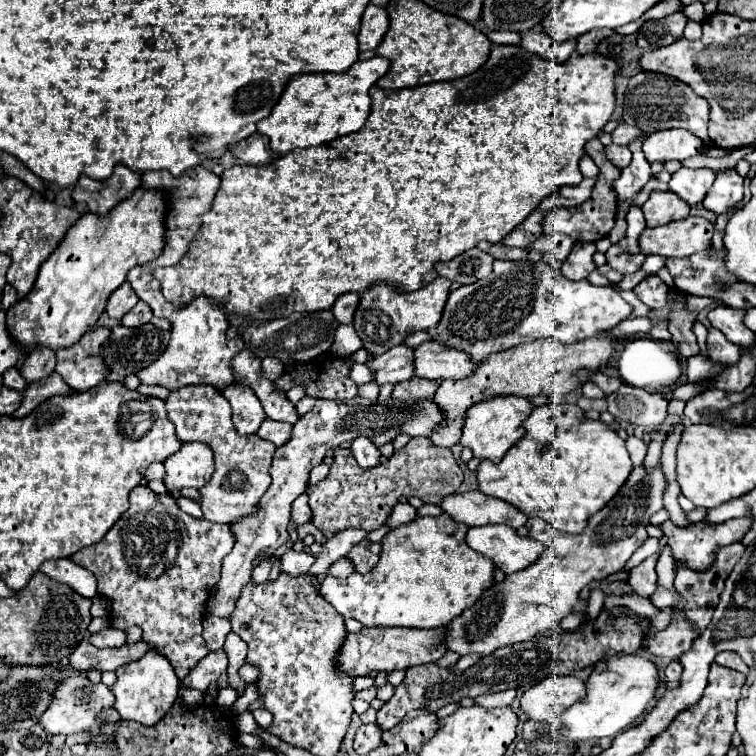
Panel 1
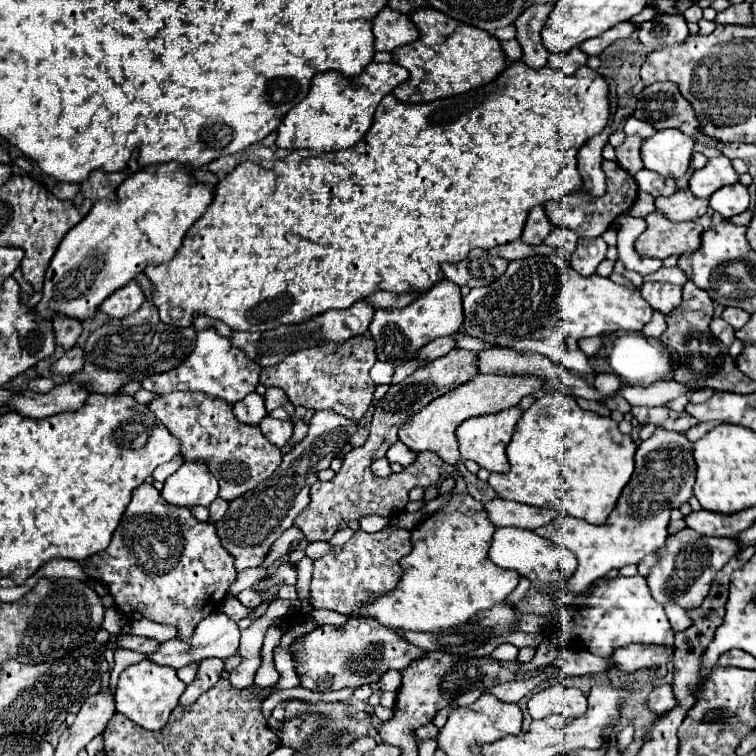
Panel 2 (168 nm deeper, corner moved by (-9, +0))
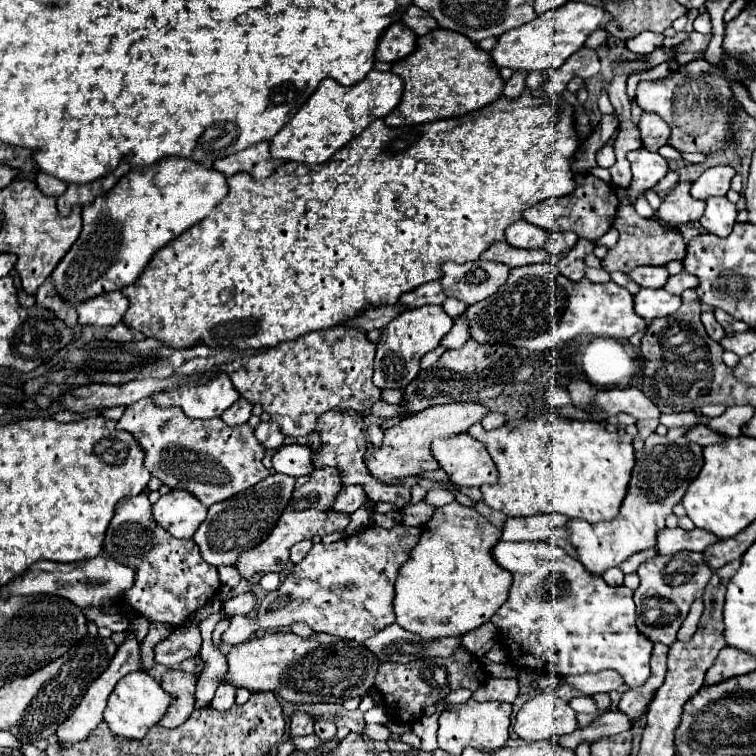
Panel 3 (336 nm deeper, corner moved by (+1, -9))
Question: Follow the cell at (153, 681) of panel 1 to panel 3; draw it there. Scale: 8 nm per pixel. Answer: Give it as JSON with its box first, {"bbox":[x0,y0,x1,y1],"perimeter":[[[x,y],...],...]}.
{"bbox":[105,670,171,740],"perimeter":[[[137,670],[137,672],[123,676],[117,682],[115,690],[109,696],[107,708],[105,708],[105,722],[109,724],[113,734],[123,736],[123,738],[141,740],[145,738],[149,728],[155,726],[163,718],[169,704],[171,704],[171,696],[161,688],[161,684],[155,678],[151,678],[147,672]]]}

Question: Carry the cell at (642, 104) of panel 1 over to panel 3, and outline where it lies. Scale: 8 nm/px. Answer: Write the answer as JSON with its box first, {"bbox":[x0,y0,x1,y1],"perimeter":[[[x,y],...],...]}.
{"bbox":[639,112,671,152],"perimeter":[[[643,112],[641,122],[639,122],[641,138],[643,138],[643,148],[657,152],[661,146],[667,146],[667,140],[671,136],[671,128],[667,122],[653,112]]]}

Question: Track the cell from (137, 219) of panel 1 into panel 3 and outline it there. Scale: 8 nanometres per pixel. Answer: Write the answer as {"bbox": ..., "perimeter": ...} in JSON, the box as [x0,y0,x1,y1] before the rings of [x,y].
{"bbox":[49,158,227,304],"perimeter":[[[173,158],[173,162],[149,168],[133,168],[107,194],[101,194],[93,204],[83,206],[83,230],[49,276],[57,294],[69,304],[81,304],[107,290],[121,290],[123,286],[137,282],[153,254],[167,246],[173,238],[181,236],[187,228],[207,218],[213,206],[225,198],[227,190],[227,180],[221,172],[209,170],[185,158]]]}

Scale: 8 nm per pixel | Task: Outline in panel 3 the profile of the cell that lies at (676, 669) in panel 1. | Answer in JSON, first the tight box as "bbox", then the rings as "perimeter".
{"bbox":[555,710,633,750],"perimeter":[[[609,710],[609,712],[601,714],[595,722],[591,722],[585,730],[575,730],[571,734],[565,734],[565,738],[555,738],[555,742],[557,742],[557,746],[575,750],[581,740],[595,742],[597,738],[613,736],[613,734],[619,734],[625,730],[633,730],[633,722],[629,720],[629,716],[625,716],[621,710]]]}

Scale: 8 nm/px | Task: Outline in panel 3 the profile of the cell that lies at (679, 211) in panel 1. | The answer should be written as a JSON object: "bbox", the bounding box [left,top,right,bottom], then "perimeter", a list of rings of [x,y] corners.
{"bbox":[657,182,705,228],"perimeter":[[[681,182],[675,188],[671,188],[657,210],[657,218],[675,228],[681,228],[683,224],[689,222],[697,222],[705,210],[705,202],[691,198],[689,188],[691,188],[689,182]]]}

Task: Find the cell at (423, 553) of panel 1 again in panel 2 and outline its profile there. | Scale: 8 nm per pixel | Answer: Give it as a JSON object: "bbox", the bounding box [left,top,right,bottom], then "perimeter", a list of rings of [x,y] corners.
{"bbox":[361,493,519,631],"perimeter":[[[469,493],[453,495],[439,511],[427,517],[411,531],[413,551],[401,559],[403,577],[395,591],[385,597],[375,597],[367,607],[361,609],[361,617],[373,617],[389,629],[415,629],[415,631],[445,631],[451,627],[465,625],[479,609],[491,609],[503,603],[505,597],[519,585],[519,573],[497,567],[487,551],[493,537],[495,525],[489,521],[485,505],[473,499]]]}

